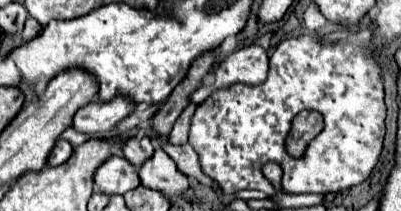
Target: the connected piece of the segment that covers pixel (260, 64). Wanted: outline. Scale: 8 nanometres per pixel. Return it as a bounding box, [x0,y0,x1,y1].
[191,43,269,103]

